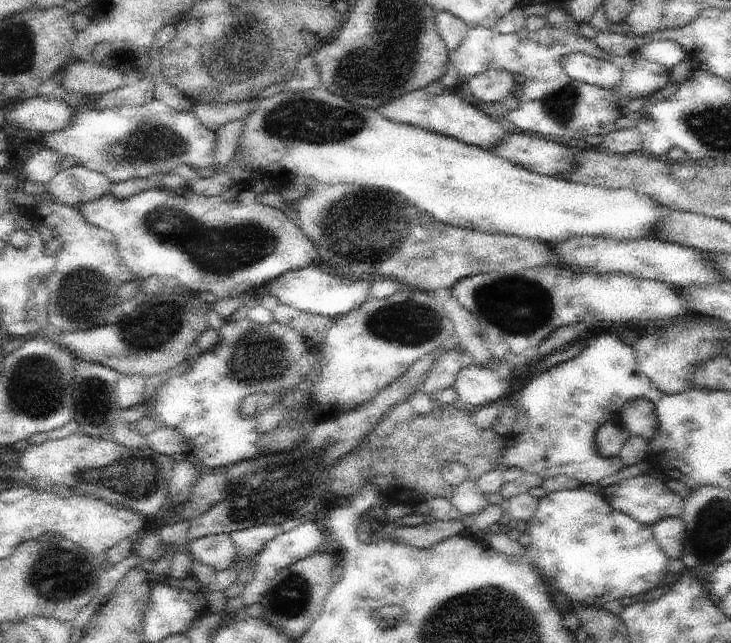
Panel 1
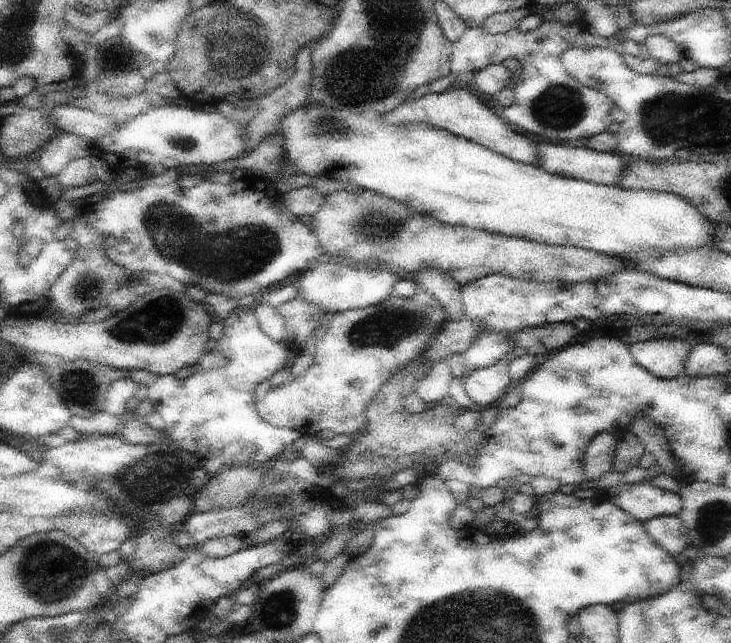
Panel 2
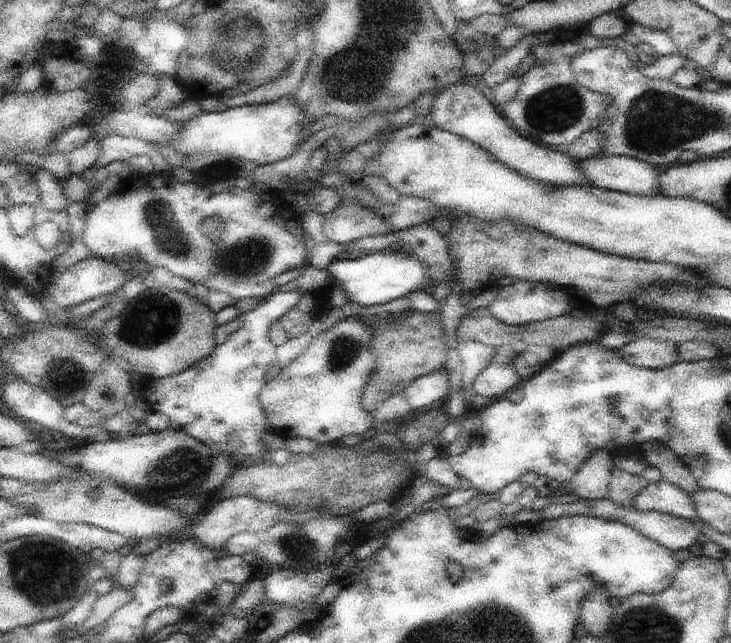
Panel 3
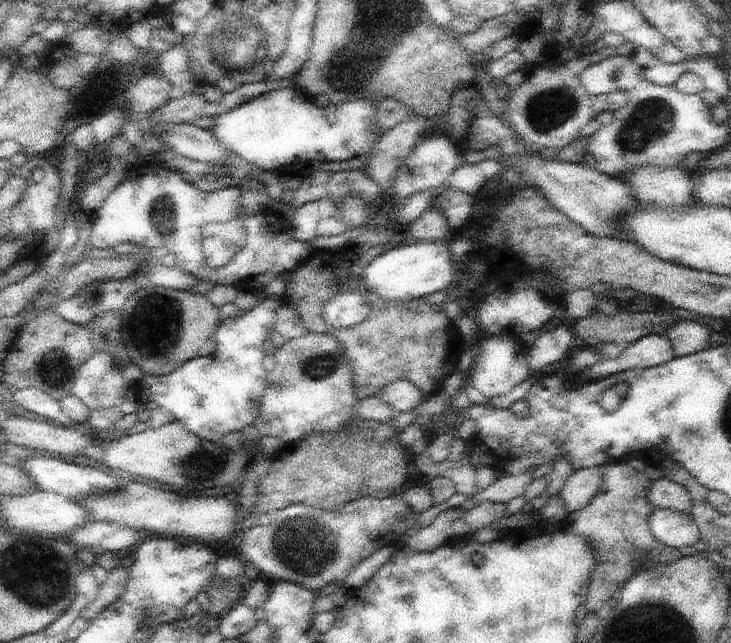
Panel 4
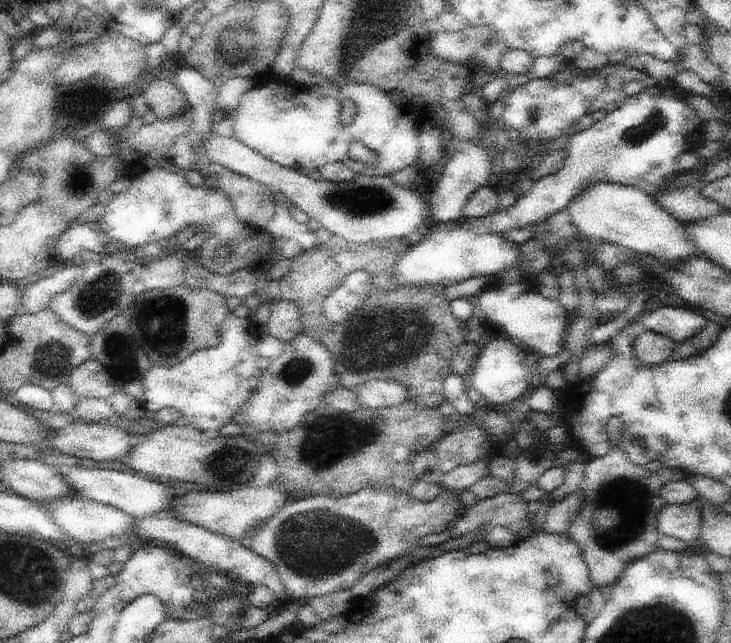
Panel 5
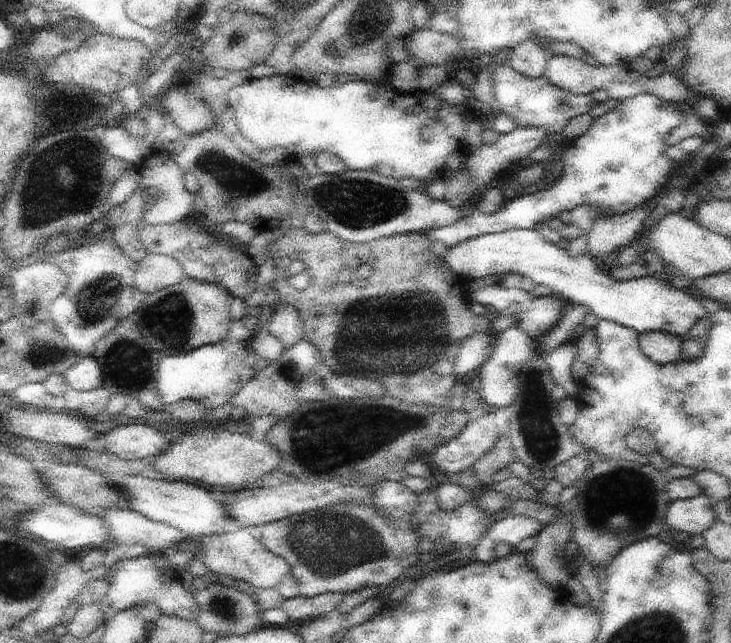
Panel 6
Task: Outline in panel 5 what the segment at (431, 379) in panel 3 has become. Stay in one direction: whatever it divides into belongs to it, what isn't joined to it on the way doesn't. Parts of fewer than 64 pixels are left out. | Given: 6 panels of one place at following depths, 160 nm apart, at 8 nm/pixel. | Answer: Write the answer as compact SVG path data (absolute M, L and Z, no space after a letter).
M368 380L350 390L362 402L362 406L368 409L402 406L411 400L408 388L394 381Z

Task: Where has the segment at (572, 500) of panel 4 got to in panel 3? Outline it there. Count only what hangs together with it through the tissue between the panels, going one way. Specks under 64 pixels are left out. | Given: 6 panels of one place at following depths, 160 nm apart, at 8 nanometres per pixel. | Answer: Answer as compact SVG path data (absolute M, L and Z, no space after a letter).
M604 447L599 448L586 459L574 478L564 486L570 490L568 494L575 494L579 498L589 500L607 498L614 467L614 458L610 451Z

